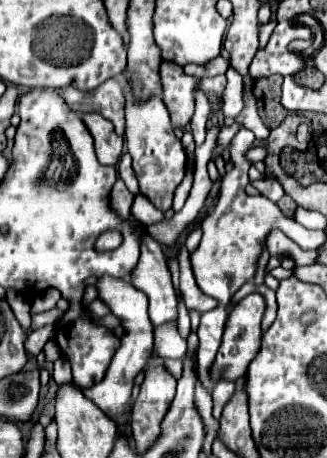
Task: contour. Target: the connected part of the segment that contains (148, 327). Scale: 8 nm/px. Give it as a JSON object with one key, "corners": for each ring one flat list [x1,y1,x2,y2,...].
{"corners":[[103,275,97,279,97,293,99,293,99,299,121,321,125,335,121,337,121,345,115,351,115,357,109,365,105,379,101,383,97,383,95,387,85,388,85,395,89,399,93,399,111,419,115,419,117,425,123,425,127,421,125,415,129,411,129,397,131,397,131,389,133,389,133,379,147,365,147,359,153,351,153,341,155,341,153,329,155,327,147,315,147,295,143,295,143,291,131,287,131,283,127,283,125,279,115,279,113,275]]}

